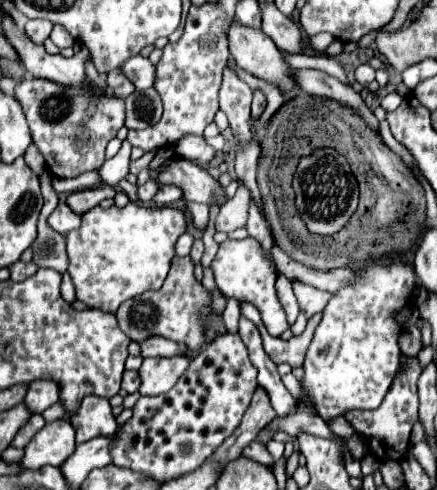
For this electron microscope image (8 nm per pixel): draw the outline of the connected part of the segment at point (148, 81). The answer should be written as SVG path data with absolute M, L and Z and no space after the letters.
M133 56L131 60L127 60L123 64L123 70L125 70L127 78L135 84L135 88L139 88L139 90L153 88L153 84L155 84L155 64L151 64L149 58Z

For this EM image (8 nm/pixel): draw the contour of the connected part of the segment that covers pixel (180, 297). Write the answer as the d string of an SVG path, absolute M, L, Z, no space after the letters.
M177 256L171 264L165 284L159 290L143 292L141 296L129 298L127 302L123 302L119 306L119 310L115 312L115 316L119 320L119 328L135 342L143 342L149 336L159 334L163 338L185 344L193 352L199 352L199 348L203 346L205 340L213 340L215 336L225 334L223 320L219 316L215 316L213 312L207 312L209 294L203 288L203 284L193 276L193 268L195 268L195 264L191 262L189 256L187 258Z

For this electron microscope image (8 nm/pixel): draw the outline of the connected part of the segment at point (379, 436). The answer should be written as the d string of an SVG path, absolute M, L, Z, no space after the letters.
M401 356L401 364L407 364L407 370L393 380L393 384L391 384L391 388L389 388L389 392L387 392L387 396L379 408L375 408L375 410L353 410L353 412L347 412L347 416L345 416L353 424L357 434L371 440L369 448L377 458L381 458L381 460L393 458L397 462L401 462L401 458L407 454L411 428L417 422L417 406L419 406L417 380L421 374L417 358Z

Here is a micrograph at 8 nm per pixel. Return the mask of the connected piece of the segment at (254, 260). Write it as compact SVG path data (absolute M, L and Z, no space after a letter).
M247 236L243 240L225 240L211 264L213 272L215 272L215 284L217 288L227 296L227 298L235 298L235 300L245 300L251 302L259 314L261 320L267 328L267 332L271 336L281 336L287 328L285 322L285 312L279 304L277 292L275 292L275 280L277 280L277 268L271 264L271 260L267 258L267 252L261 248L261 244Z

